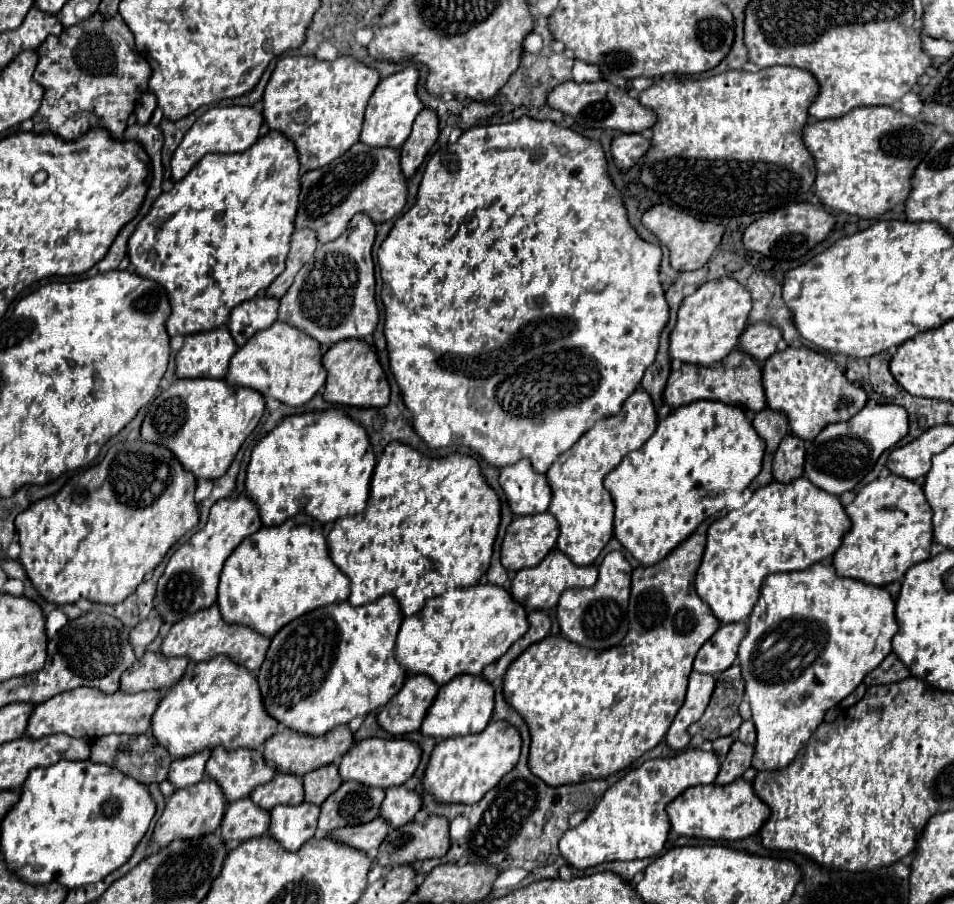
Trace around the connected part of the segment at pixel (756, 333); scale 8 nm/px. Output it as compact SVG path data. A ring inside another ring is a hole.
M760 321L746 327L746 331L740 337L740 347L742 351L750 353L754 359L766 361L776 351L780 339L782 339L780 329L774 329L774 325Z

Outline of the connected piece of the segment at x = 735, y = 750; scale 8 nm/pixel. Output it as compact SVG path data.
M734 741L732 749L728 751L722 769L716 777L718 785L728 785L734 779L742 777L744 771L752 765L752 757L754 757L754 745L744 745L742 741Z

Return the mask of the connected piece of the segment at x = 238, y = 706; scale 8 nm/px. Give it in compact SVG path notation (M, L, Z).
M212 657L212 661L200 661L196 663L190 673L186 673L176 685L168 689L164 699L160 701L154 717L152 717L152 735L166 745L170 755L174 757L188 757L194 753L200 753L204 749L214 749L218 745L226 749L238 749L238 747L248 747L248 749L258 749L266 743L276 733L278 723L274 717L270 717L264 709L262 697L260 697L260 687L256 677L244 667L234 663L230 657Z

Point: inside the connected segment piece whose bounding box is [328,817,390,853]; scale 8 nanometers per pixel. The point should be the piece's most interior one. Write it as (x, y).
(367, 838)

